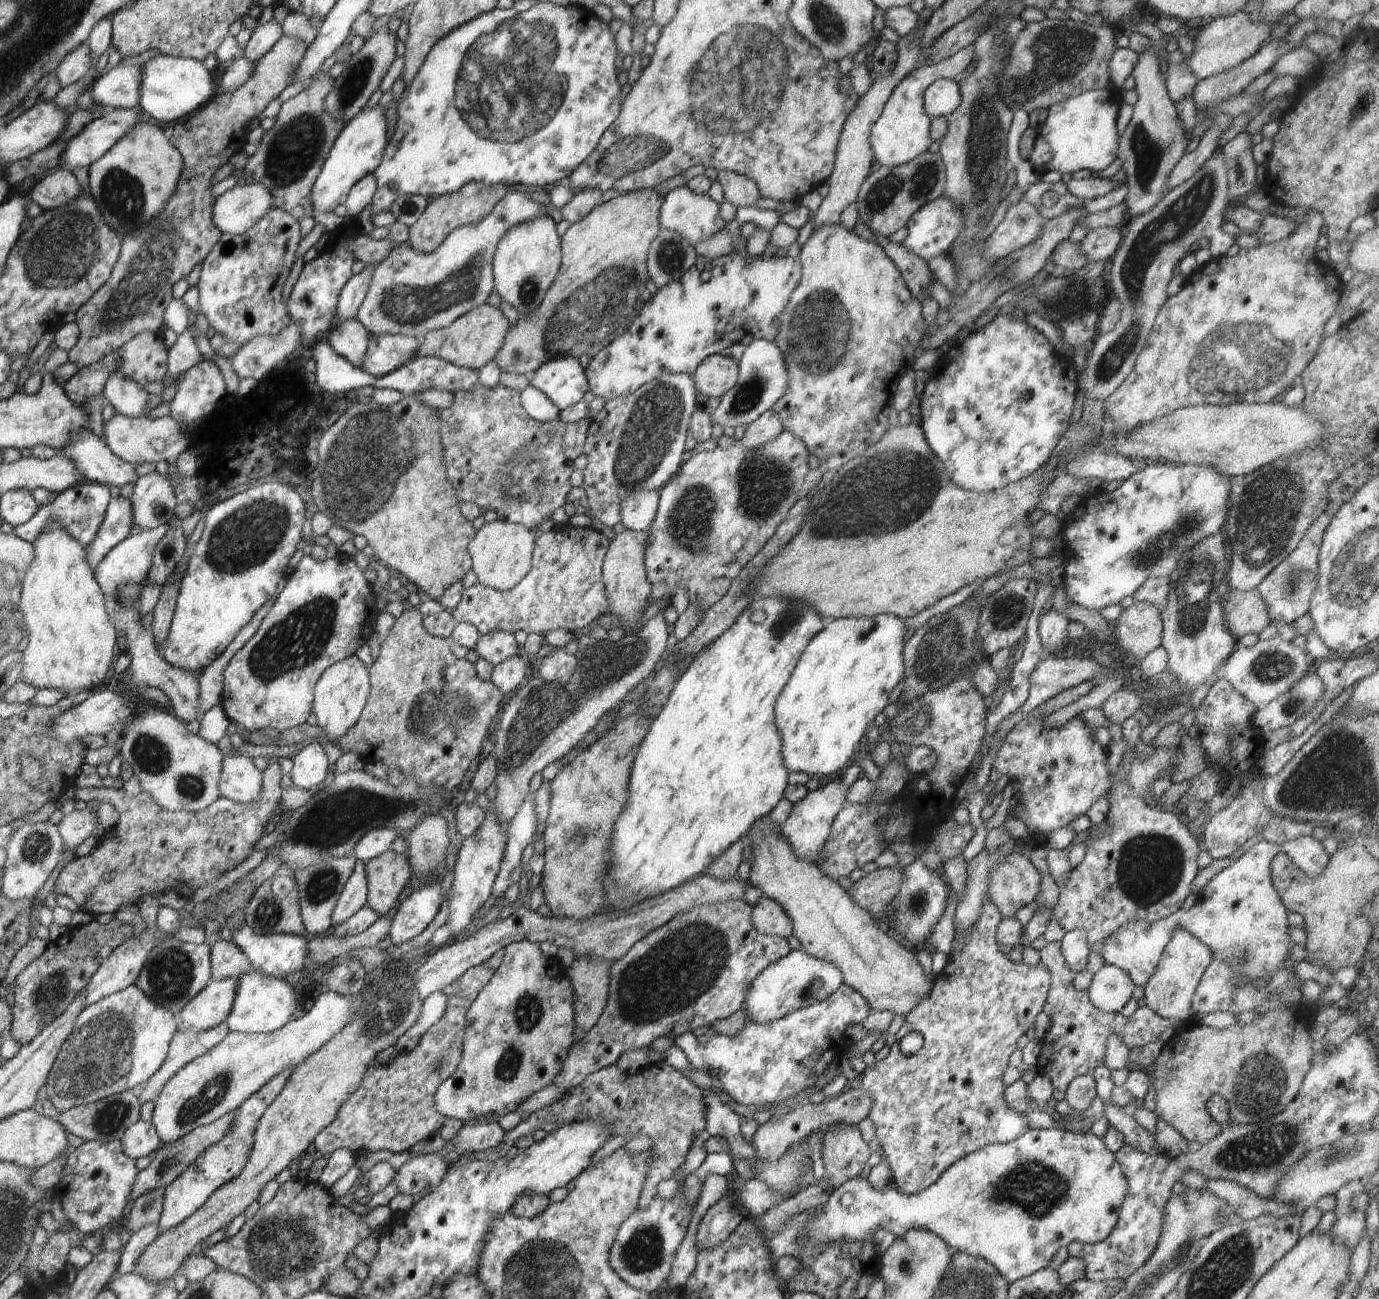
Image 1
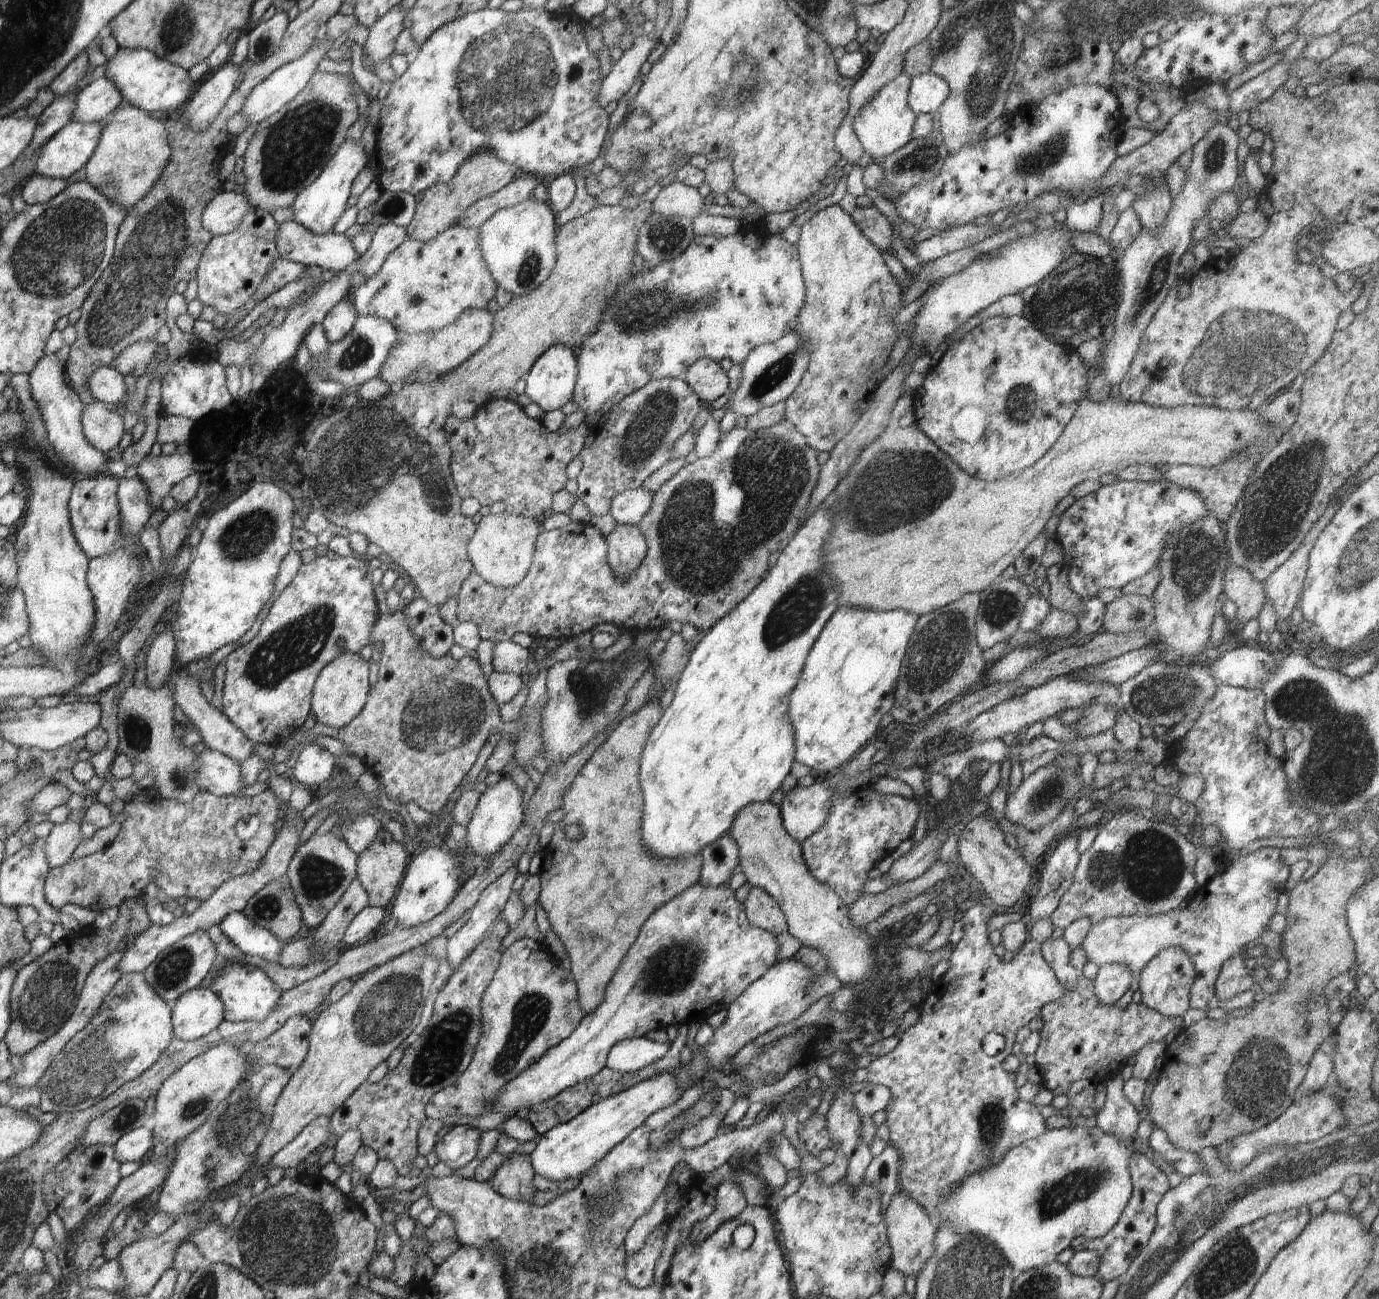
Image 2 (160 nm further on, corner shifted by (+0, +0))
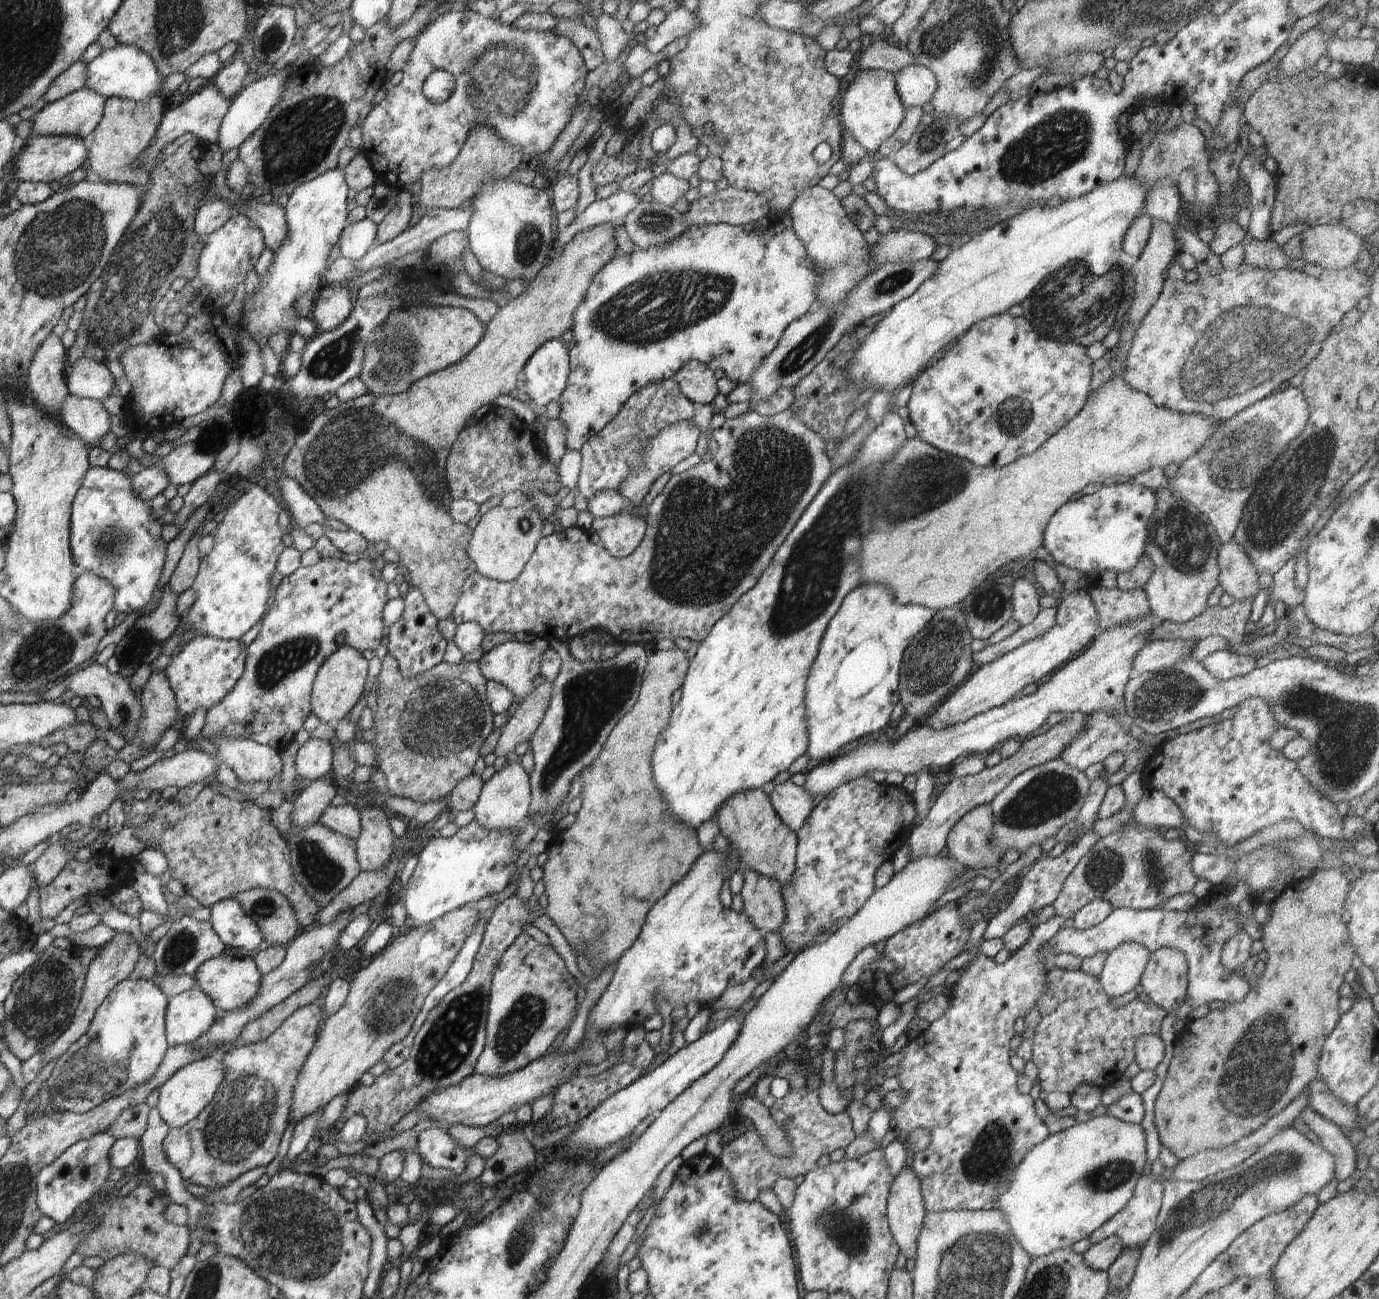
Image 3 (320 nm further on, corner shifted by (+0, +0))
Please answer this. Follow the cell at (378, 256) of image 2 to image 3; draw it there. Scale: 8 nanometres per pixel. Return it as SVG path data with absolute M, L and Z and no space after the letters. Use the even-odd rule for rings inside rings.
M399 190L397 198L397 205L394 205L390 214L386 215L385 219L377 225L376 245L391 241L409 228L414 195L409 190Z

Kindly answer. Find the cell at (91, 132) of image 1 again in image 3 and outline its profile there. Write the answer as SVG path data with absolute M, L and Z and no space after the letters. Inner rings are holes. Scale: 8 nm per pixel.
M62 135L31 136L23 143L19 143L19 147L21 149L14 154L11 164L11 178L18 180L19 183L34 181L49 184L54 180L69 182L72 173L81 168L88 153L83 139Z

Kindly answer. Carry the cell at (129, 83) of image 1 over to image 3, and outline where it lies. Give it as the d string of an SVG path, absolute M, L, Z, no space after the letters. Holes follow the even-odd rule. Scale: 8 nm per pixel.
M84 87L48 103L31 117L32 134L38 137L62 135L83 139L98 126L105 100L96 91Z

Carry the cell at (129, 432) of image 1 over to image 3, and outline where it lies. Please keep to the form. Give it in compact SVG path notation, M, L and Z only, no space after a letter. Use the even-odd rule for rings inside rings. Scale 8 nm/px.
M69 394L64 399L59 419L89 446L99 446L110 428L109 414L96 399L85 399Z

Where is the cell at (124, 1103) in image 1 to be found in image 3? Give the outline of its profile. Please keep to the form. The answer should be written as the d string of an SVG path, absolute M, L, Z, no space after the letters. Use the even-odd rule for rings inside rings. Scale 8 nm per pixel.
M144 1102L123 1110L116 1122L111 1127L109 1126L109 1130L106 1132L115 1139L124 1137L139 1139L146 1130L149 1109L149 1106Z

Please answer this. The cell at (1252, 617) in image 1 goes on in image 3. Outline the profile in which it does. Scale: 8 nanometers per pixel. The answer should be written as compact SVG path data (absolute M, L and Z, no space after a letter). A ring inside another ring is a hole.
M1234 540L1227 543L1221 542L1218 549L1217 561L1219 566L1219 584L1222 585L1225 592L1232 596L1234 601L1253 600L1261 589L1261 586L1259 585L1256 569L1244 547Z

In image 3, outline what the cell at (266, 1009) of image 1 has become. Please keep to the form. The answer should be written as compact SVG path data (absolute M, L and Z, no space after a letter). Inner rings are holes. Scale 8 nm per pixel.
M226 953L205 960L193 974L196 988L205 992L217 1009L233 1011L245 1007L258 994L261 974L252 957L231 958Z

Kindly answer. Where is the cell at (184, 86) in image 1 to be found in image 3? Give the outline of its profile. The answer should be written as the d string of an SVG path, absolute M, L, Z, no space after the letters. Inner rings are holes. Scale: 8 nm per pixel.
M114 45L103 50L95 59L87 64L86 87L96 91L105 99L108 97L127 98L142 102L154 95L166 97L161 90L165 78L158 72L154 61L134 45Z

